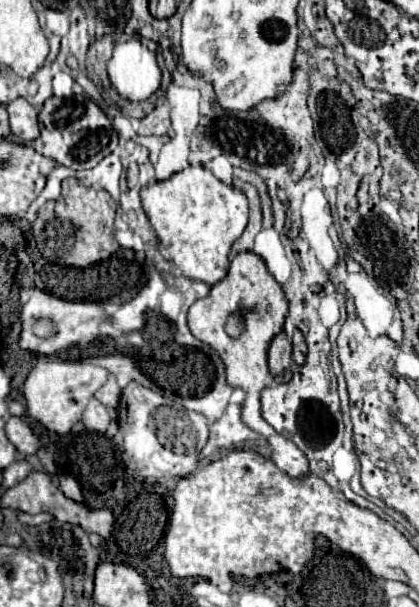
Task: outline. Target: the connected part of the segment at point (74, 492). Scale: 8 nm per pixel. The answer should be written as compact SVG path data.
M58 475L59 487L70 499L83 502L83 494L78 482L70 475Z

